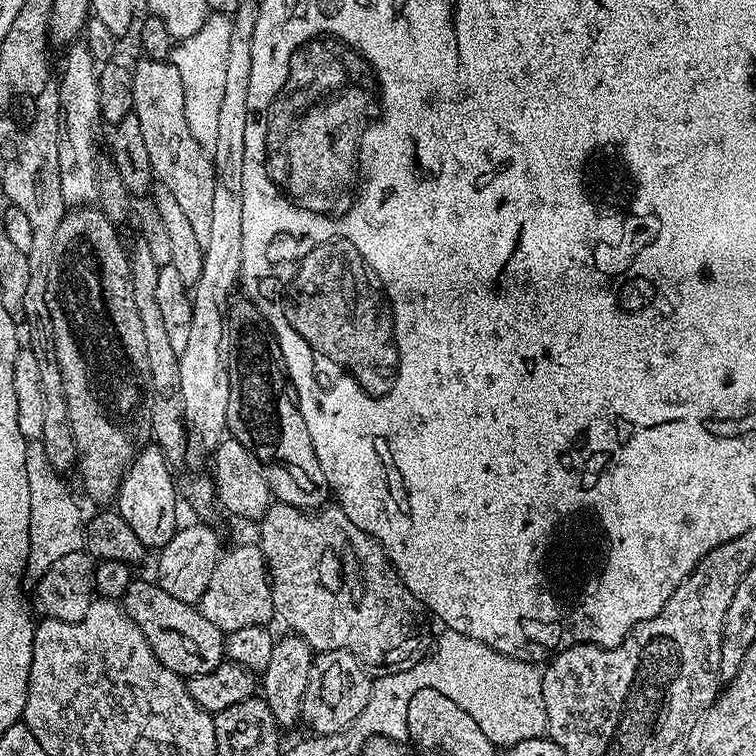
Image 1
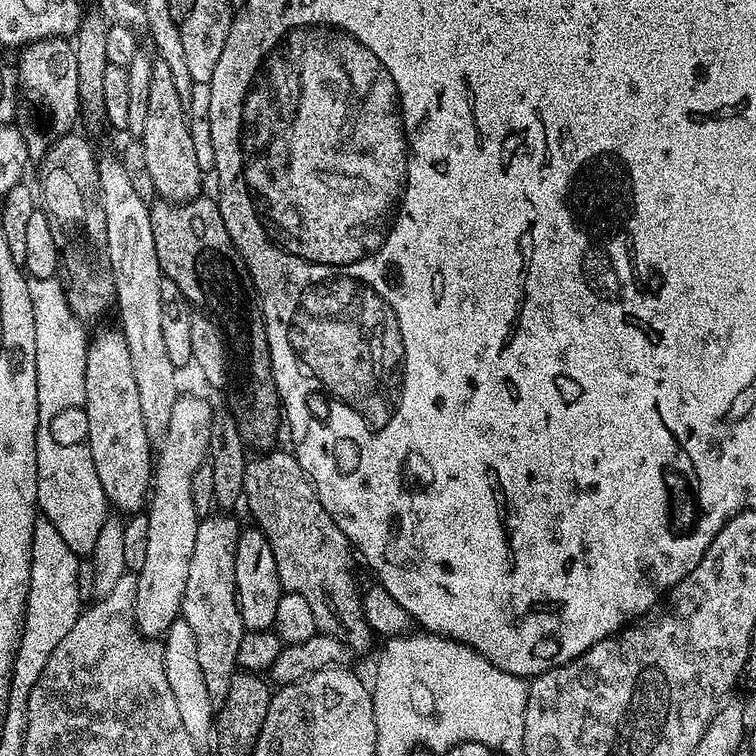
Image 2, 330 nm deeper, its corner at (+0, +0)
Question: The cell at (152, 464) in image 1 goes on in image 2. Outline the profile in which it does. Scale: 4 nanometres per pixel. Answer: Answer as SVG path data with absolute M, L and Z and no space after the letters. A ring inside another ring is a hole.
M123 333L94 336L88 346L85 366L86 398L84 409L90 422L87 446L94 458L94 470L98 470L98 482L106 494L109 505L123 514L136 514L145 507L150 496L154 475L154 444L146 434L146 422L142 422L142 406L138 402L138 382L134 382L134 366L130 362L130 350Z

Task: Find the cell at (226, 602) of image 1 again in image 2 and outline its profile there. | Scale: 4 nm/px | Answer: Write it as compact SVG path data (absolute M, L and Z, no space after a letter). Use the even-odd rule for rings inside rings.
M216 514L199 521L194 538L194 554L190 554L190 574L186 574L186 590L180 603L180 616L185 620L195 637L197 660L202 668L203 681L214 702L226 698L226 690L230 690L230 678L238 670L236 659L246 629L240 617L240 607L236 601L236 542L240 538L242 524L232 514Z

